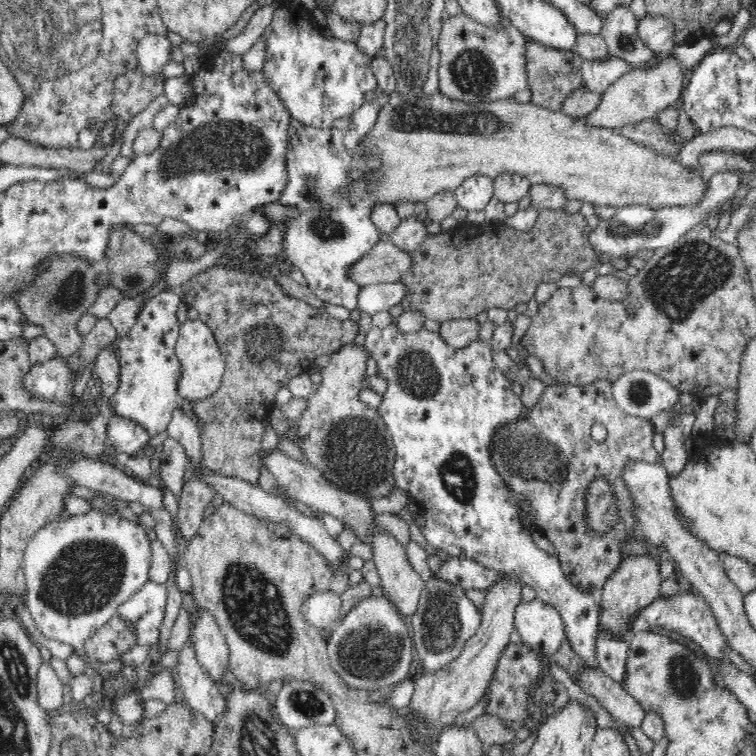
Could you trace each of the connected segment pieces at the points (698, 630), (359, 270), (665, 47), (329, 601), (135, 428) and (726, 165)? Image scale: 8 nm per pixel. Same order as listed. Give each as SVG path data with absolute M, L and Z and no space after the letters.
M686 590L678 591L668 598L657 597L636 614L635 620L631 624L631 634L642 631L650 632L650 630L658 631L663 628L670 630L670 634L680 634L680 638L686 638L686 641L690 640L692 644L696 644L716 666L728 662L724 650L728 648L729 644L716 622L715 612L712 611L711 605L704 600L704 597L694 594L694 592L686 592Z
M379 241L351 266L351 280L359 287L401 281L412 268L412 255L390 241Z
M646 13L642 19L638 19L638 38L657 56L668 57L675 47L674 23L666 17Z
M333 591L312 593L303 604L303 613L311 625L325 629L339 622L341 604L340 596Z
M116 415L108 422L107 435L111 449L126 452L132 456L135 456L151 437L151 434L140 424Z
M705 151L699 155L698 162L703 175L708 178L732 169L734 171L744 169L746 173L750 173L754 165L751 158L745 153L727 151Z

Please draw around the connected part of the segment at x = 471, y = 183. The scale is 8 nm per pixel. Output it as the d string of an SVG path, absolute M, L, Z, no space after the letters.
M477 173L474 176L465 177L462 184L457 185L454 194L457 205L469 210L482 210L493 195L493 180L489 176Z

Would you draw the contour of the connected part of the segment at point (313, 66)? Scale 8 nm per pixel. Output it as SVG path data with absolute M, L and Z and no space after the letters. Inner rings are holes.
M275 10L274 20L264 29L266 42L266 60L262 75L268 87L285 106L291 118L296 118L307 127L327 129L334 120L350 116L364 104L364 94L377 88L372 73L372 57L360 48L356 42L327 39L314 30L306 20L306 28L300 30L296 14L280 14Z

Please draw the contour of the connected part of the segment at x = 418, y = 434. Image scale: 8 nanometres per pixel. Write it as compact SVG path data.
M395 320L386 328L370 328L365 338L365 347L376 361L377 373L387 382L386 392L381 395L376 411L392 436L395 486L410 492L412 498L420 498L414 502L422 514L426 514L423 532L427 542L446 550L449 556L474 560L485 568L515 576L533 588L540 600L560 613L565 642L581 659L585 670L599 670L595 647L599 628L597 596L582 592L565 578L557 554L548 555L537 547L520 524L513 491L501 479L490 457L496 428L512 420L518 421L523 412L521 397L512 391L512 382L504 374L496 374L490 342L474 341L465 348L456 349L448 345L439 333L425 329L414 333L401 332Z

